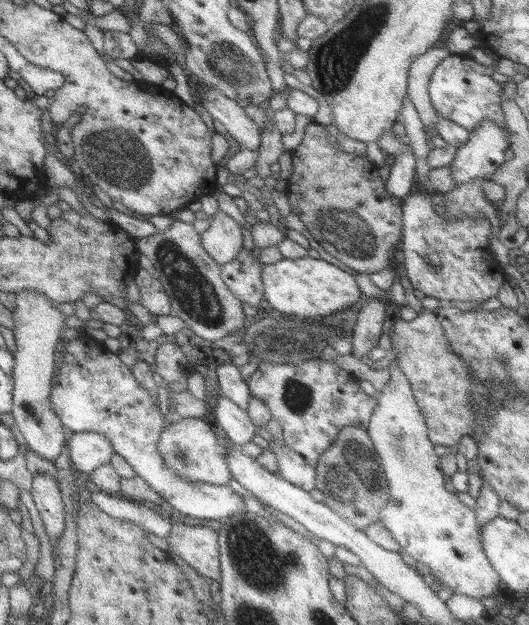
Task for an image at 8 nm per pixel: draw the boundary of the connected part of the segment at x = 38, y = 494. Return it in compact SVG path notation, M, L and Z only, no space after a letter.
M46 473L33 475L30 494L49 538L49 545L53 546L63 532L64 521L64 503L58 485Z

